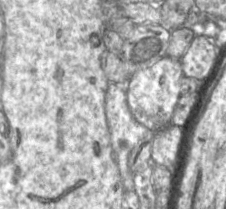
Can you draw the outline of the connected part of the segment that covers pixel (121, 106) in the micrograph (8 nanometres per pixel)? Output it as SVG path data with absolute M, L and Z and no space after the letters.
M109 83L105 95L105 115L110 134L110 143L113 151L114 159L117 163L120 176L125 190L132 190L131 173L128 167L128 157L133 148L148 134L156 131L151 131L144 125L137 122L127 103L126 85L119 83Z

